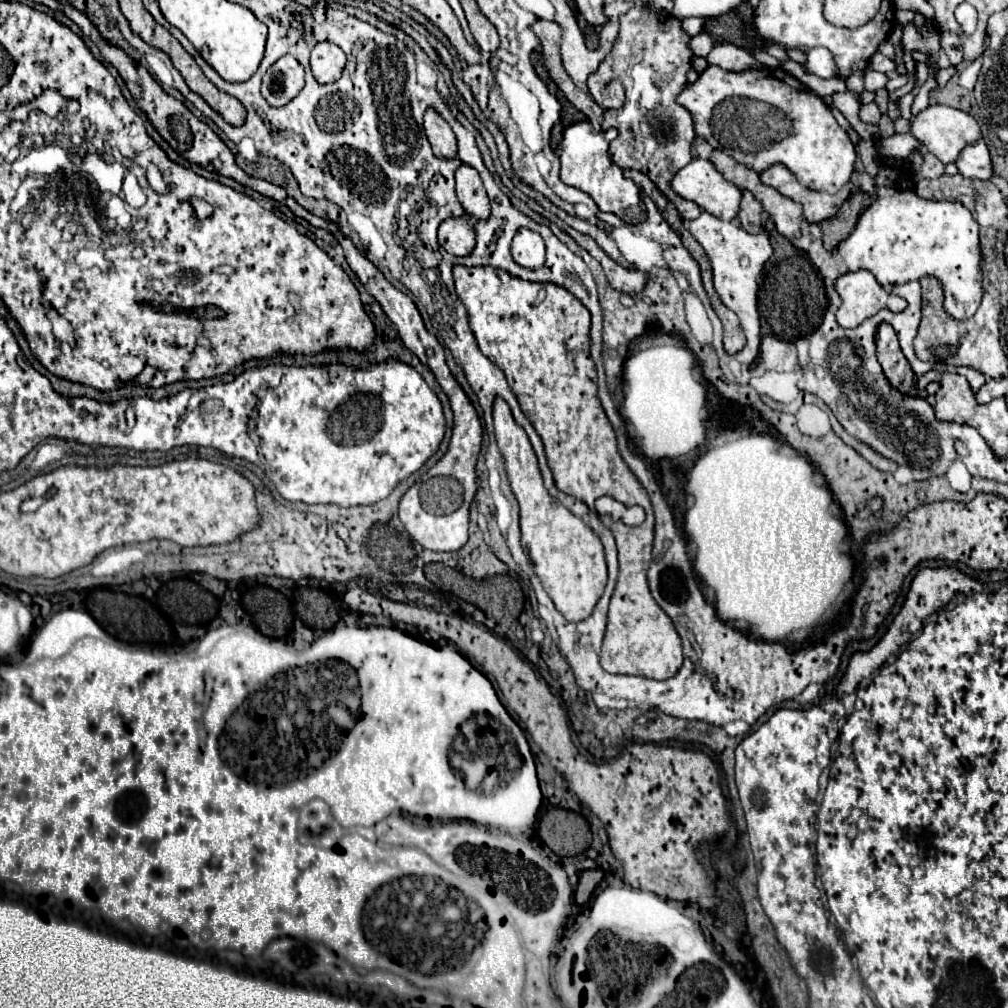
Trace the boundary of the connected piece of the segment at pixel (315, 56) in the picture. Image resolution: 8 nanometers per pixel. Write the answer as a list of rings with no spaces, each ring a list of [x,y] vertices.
[[[319,42],[311,50],[311,70],[319,84],[333,84],[341,78],[345,68],[345,54],[337,44]]]

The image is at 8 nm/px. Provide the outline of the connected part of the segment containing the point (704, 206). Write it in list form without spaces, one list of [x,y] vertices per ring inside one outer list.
[[[693,158],[685,168],[681,168],[675,178],[671,180],[671,188],[685,200],[691,200],[695,202],[701,210],[713,214],[715,218],[719,220],[733,220],[739,212],[739,202],[741,202],[741,190],[727,182],[715,168],[709,160],[703,160],[703,158]]]

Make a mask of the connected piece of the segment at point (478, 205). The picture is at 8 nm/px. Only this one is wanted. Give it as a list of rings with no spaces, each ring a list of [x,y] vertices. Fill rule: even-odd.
[[[459,166],[459,170],[455,172],[455,180],[457,180],[457,198],[465,208],[465,212],[475,220],[487,220],[491,216],[491,206],[483,182],[479,178],[479,172],[473,170],[471,166]]]

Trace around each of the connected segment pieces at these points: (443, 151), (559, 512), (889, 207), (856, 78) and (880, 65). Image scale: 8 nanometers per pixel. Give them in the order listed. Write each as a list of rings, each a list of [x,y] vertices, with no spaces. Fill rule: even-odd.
[[[427,110],[425,114],[425,134],[429,138],[429,144],[433,148],[433,154],[443,160],[453,160],[457,158],[457,140],[453,130],[447,126],[435,110]]]
[[[501,398],[495,400],[493,420],[495,420],[495,438],[505,458],[507,476],[513,494],[521,506],[521,544],[527,550],[529,558],[533,560],[535,574],[539,576],[555,608],[569,622],[587,620],[607,584],[607,564],[603,544],[589,524],[585,524],[581,518],[571,514],[563,504],[559,504],[549,496],[549,492],[543,486],[533,446],[525,430],[513,420],[507,402],[503,402]]]
[[[879,188],[875,202],[859,216],[857,228],[849,238],[839,242],[839,256],[847,264],[849,272],[869,270],[881,286],[895,286],[919,280],[923,276],[933,276],[943,286],[943,308],[953,320],[971,318],[983,300],[983,254],[979,244],[979,224],[973,220],[971,212],[957,202],[931,202],[919,198],[913,190],[901,192],[897,188]]]
[[[863,71],[854,72],[847,80],[845,80],[847,89],[856,99],[865,90],[863,87],[863,75]]]
[[[875,52],[875,54],[871,56],[871,68],[887,74],[887,72],[897,70],[897,64],[895,64],[895,60],[891,60],[891,58],[887,58],[887,56],[883,56],[883,54]]]

